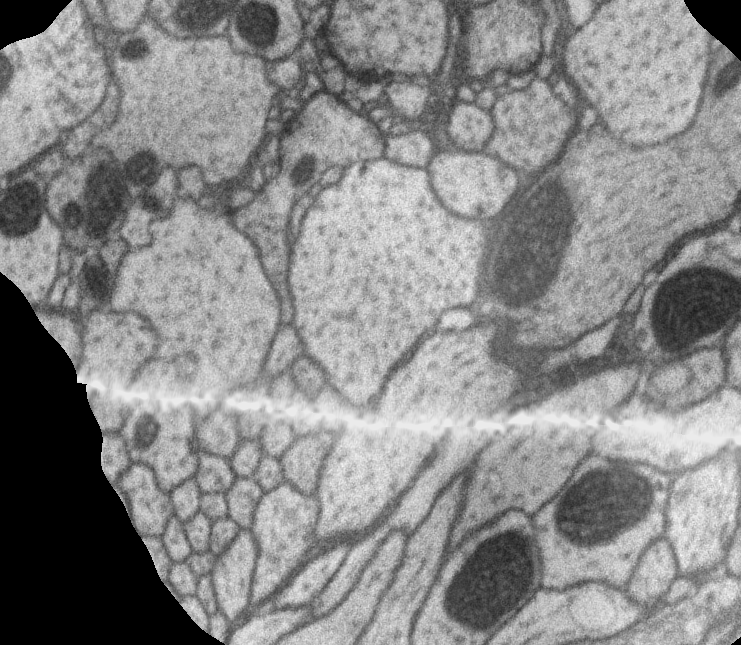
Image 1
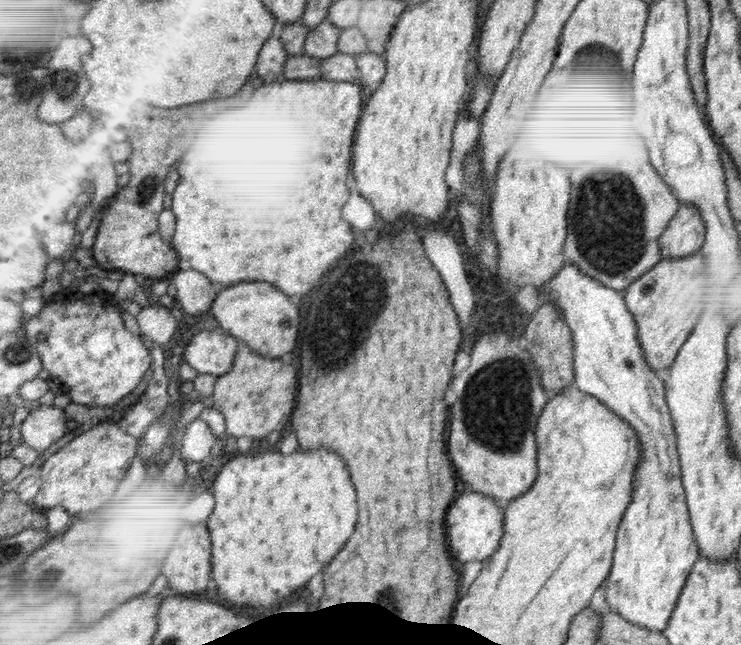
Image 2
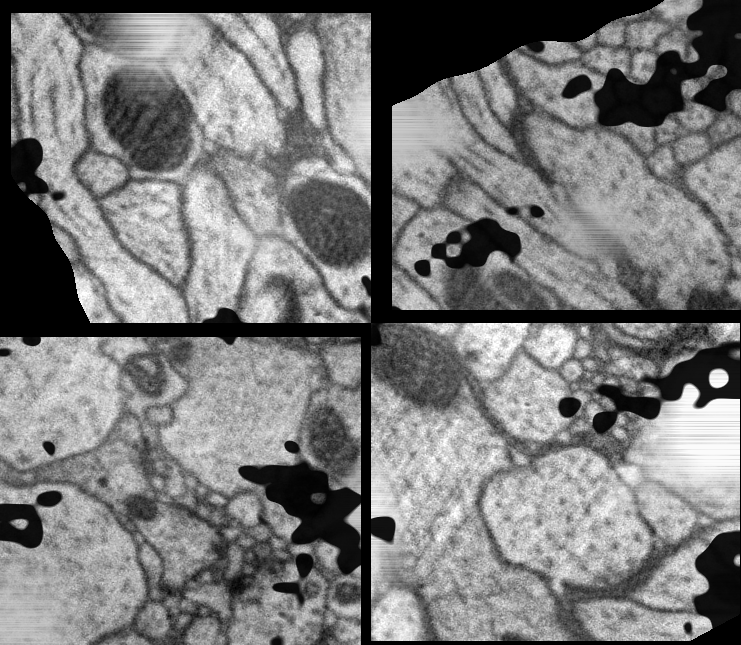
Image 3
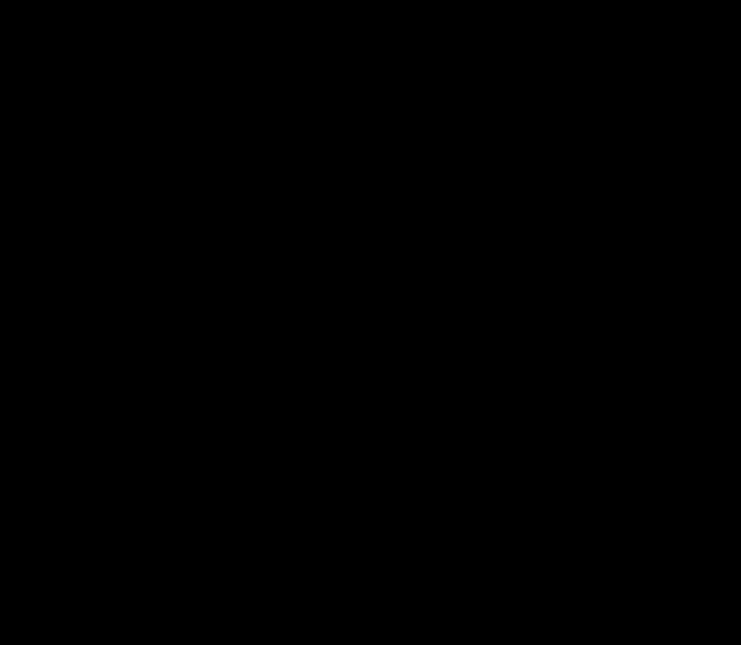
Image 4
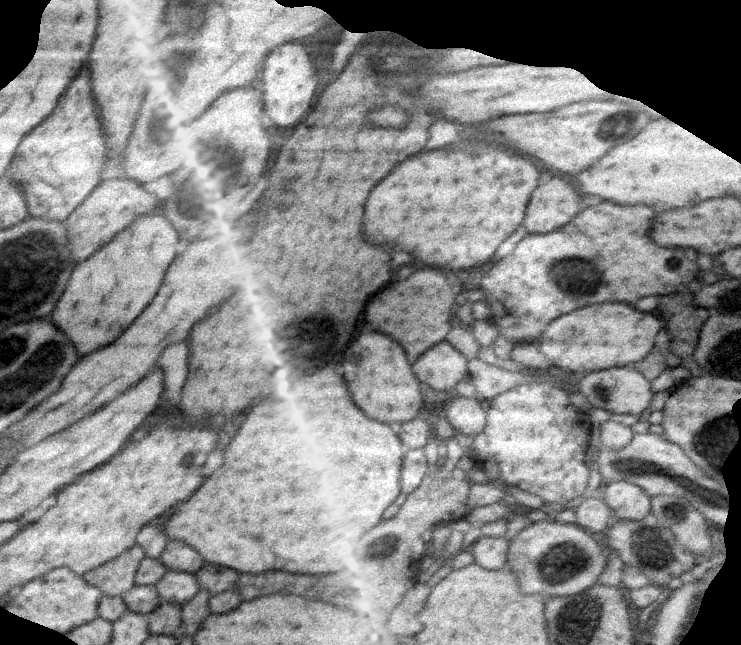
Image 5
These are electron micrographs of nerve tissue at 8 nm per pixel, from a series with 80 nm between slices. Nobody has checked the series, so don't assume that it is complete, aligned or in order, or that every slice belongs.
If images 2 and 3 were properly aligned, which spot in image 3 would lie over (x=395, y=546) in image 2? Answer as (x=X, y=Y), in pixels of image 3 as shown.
(x=482, y=605)

